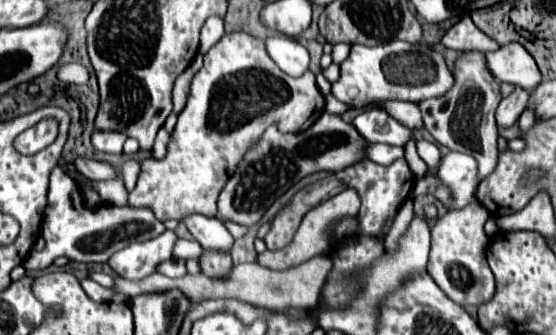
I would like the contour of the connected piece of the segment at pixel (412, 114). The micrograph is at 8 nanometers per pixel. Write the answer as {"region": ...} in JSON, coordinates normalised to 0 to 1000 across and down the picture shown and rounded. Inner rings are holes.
{"region":[[[683,301],[680,313],[687,325],[694,325],[709,355],[727,367],[730,379],[737,379],[737,385],[759,379],[755,319],[748,307],[737,307],[737,301]]]}

